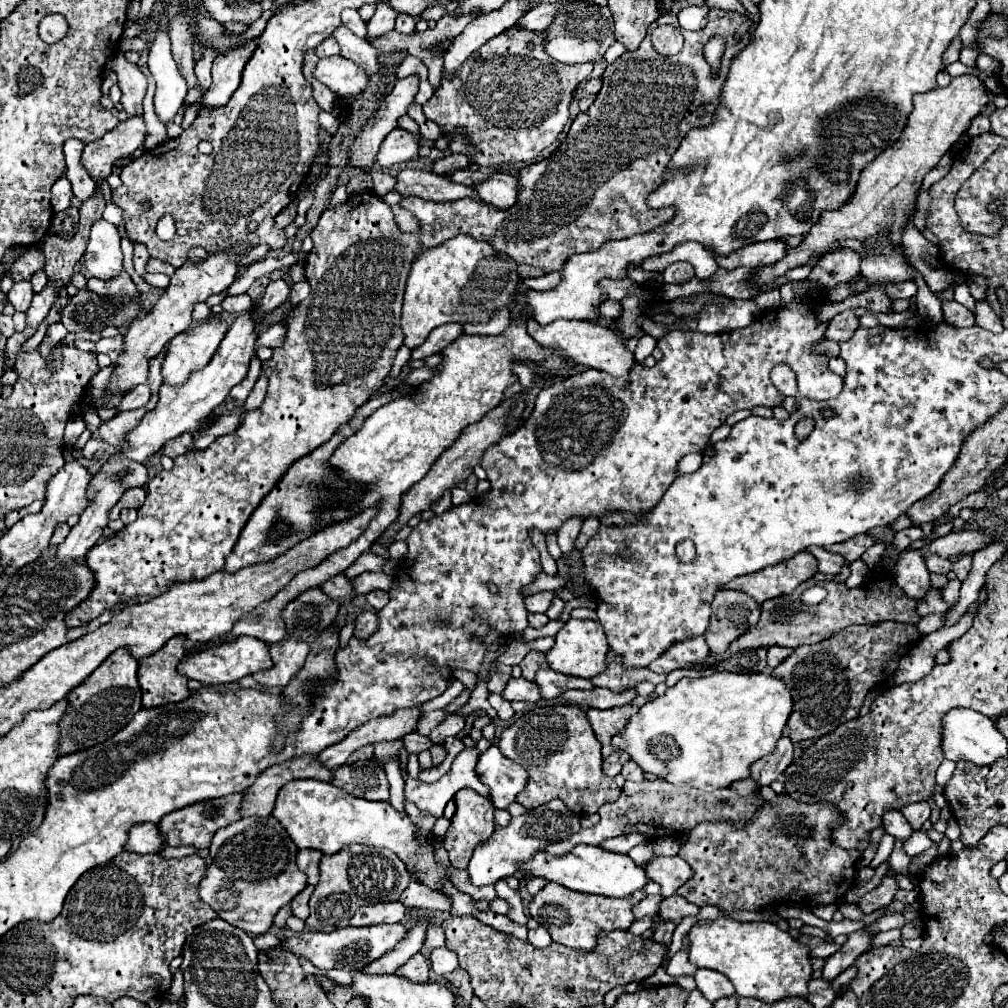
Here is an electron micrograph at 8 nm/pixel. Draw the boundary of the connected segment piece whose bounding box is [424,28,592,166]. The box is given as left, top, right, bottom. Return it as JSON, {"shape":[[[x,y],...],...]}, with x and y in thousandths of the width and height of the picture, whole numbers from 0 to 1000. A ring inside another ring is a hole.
{"shape":[[[516,28],[494,34],[490,40],[484,40],[478,48],[474,48],[474,52],[470,52],[470,56],[466,56],[466,60],[462,60],[448,77],[438,77],[437,87],[421,103],[423,117],[433,121],[440,133],[448,133],[450,127],[462,127],[466,143],[474,147],[474,151],[468,153],[468,163],[492,165],[498,161],[528,161],[554,137],[563,121],[567,91],[585,75],[587,63],[558,63],[540,52],[538,40],[538,32],[524,32]]]}

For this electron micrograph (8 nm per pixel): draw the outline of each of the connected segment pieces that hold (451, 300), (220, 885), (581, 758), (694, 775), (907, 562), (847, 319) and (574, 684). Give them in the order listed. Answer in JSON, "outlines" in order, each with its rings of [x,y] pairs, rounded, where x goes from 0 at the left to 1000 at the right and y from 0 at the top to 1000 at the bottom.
{"outlines":[[[[454,232],[435,246],[423,246],[423,250],[413,254],[403,280],[399,306],[401,341],[407,347],[415,345],[431,325],[444,319],[484,319],[492,308],[510,300],[514,284],[516,274],[512,260],[502,252],[490,250],[486,242],[474,240],[468,234]]],[[[272,810],[240,812],[212,827],[210,855],[196,879],[198,891],[226,917],[250,929],[262,927],[268,923],[274,905],[304,881],[304,867],[296,863],[294,847],[294,837]]],[[[548,698],[522,706],[498,726],[494,742],[526,770],[522,784],[512,792],[522,802],[534,802],[534,798],[554,792],[569,808],[579,810],[593,806],[601,796],[613,794],[617,786],[609,774],[599,770],[595,736],[581,714],[581,706],[573,700]]],[[[708,667],[696,673],[677,673],[671,681],[663,683],[659,690],[649,696],[641,696],[621,718],[621,722],[609,730],[609,742],[623,746],[625,752],[645,768],[671,778],[694,784],[720,782],[728,774],[744,770],[744,758],[764,748],[776,730],[780,714],[786,706],[784,685],[776,675],[760,669],[724,669]]],[[[901,546],[895,550],[887,562],[889,579],[907,595],[915,595],[923,585],[923,567],[911,546]]],[[[837,308],[823,317],[817,333],[821,337],[835,339],[835,337],[841,337],[849,325],[851,325],[851,313],[847,312],[847,308]]],[[[534,665],[532,669],[532,679],[538,685],[538,692],[554,692],[558,687],[565,683],[575,683],[575,685],[589,685],[587,675],[583,673],[571,673],[571,671],[562,671],[550,665]]]]}

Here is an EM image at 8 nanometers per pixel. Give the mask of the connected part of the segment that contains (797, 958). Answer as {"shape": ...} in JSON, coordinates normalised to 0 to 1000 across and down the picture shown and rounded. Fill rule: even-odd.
{"shape":[[[722,909],[690,915],[683,925],[683,952],[690,960],[704,960],[722,968],[732,988],[748,988],[760,994],[770,994],[780,988],[802,988],[802,972],[806,968],[802,938],[788,933],[782,925],[772,923],[768,915],[732,915]]]}

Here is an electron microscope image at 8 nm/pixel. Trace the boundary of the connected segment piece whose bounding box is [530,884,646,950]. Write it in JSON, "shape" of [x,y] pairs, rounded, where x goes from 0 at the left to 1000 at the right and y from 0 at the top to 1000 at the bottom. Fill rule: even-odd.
{"shape":[[[542,877],[526,895],[526,909],[540,917],[548,933],[565,940],[587,942],[591,938],[591,927],[595,923],[623,923],[629,915],[627,899],[641,889],[633,883],[621,891],[601,891],[601,889],[581,889],[579,885],[565,885],[558,877]]]}

